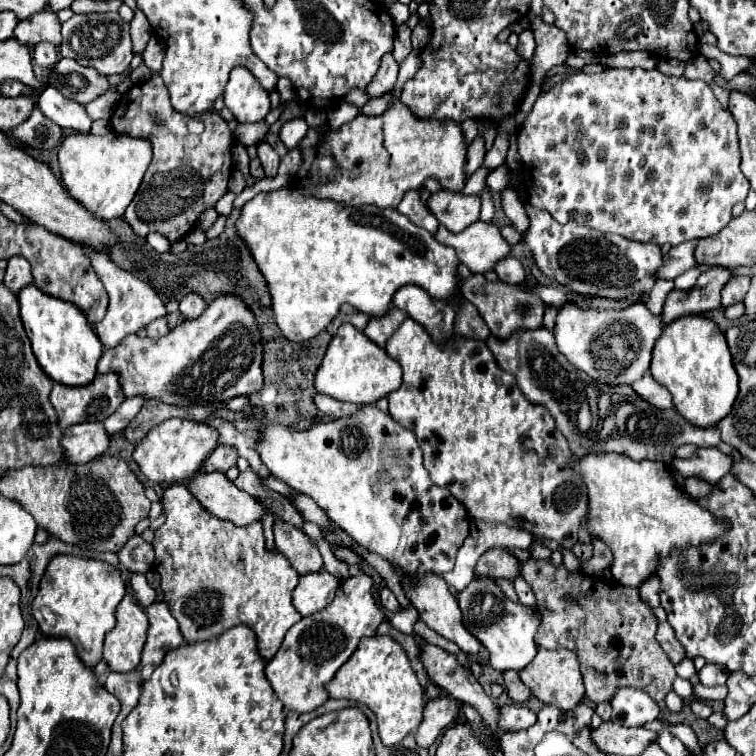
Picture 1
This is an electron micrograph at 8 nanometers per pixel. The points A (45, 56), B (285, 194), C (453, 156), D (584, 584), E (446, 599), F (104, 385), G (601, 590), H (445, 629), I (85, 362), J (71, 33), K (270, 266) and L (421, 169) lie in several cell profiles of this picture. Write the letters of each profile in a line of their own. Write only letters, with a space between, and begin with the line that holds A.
A
B K
C L
D G
E H
F
I
J

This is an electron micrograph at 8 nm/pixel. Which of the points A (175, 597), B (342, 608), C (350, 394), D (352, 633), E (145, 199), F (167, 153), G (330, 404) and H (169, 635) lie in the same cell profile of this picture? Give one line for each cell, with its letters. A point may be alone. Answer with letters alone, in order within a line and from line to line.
A
B D
C
E F
G
H

